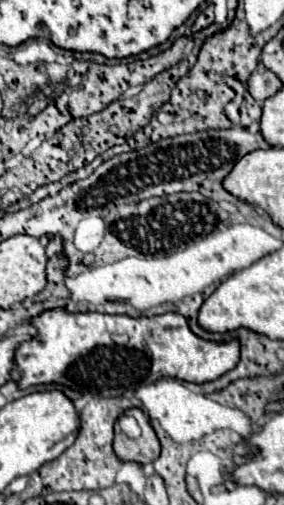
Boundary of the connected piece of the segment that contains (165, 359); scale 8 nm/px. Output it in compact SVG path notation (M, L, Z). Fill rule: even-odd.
M52 309L34 317L32 323L38 327L38 333L16 349L16 367L22 371L20 389L54 383L104 397L118 397L130 395L136 387L162 377L208 383L228 373L240 359L240 343L236 339L206 341L192 333L186 317L180 313L128 317L102 313L72 315L64 309Z

